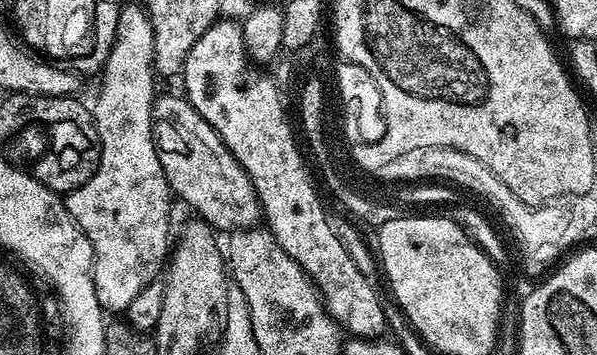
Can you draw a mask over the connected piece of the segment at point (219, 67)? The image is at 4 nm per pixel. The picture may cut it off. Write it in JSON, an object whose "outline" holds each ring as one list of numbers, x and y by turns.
{"outline":[[224,17,194,41,194,49,190,49,184,62,182,91,195,111,218,132,220,140,250,177,256,196,260,198,267,230,312,279,328,316,349,336,358,339,383,336,386,324,381,296,376,296,373,280,358,271,342,242,334,235,333,220,320,204,320,195,304,168,292,127,284,116,281,92,271,78,260,71,263,70,257,69,249,58,241,24]]}

